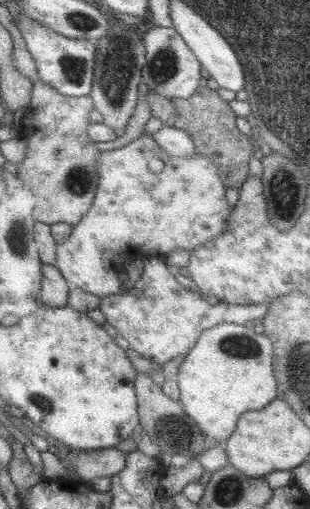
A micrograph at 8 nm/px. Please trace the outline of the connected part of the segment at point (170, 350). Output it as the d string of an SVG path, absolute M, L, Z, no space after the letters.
M145 257L144 261L145 271L141 281L127 293L103 298L101 310L131 347L159 365L167 364L177 356L188 355L206 330L221 323L244 325L249 320L264 320L270 313L269 304L236 305L223 301L211 304L203 293L193 292L179 282L165 257Z

